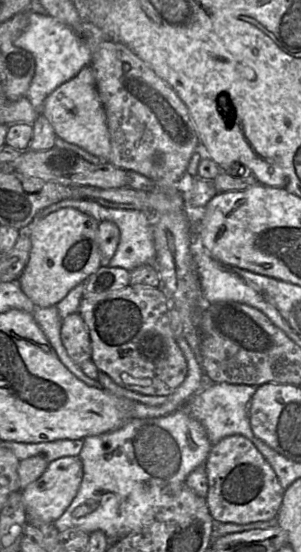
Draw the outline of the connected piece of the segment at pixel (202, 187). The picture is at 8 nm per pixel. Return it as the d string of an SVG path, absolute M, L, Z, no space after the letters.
M186 172L181 178L179 190L183 193L185 210L192 223L193 231L199 231L200 222L203 219L205 207L209 201L217 195L212 180L204 180L198 176L192 177Z

